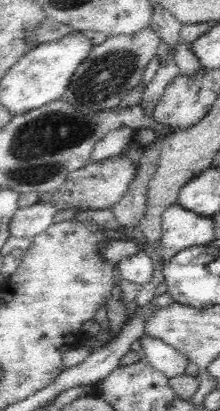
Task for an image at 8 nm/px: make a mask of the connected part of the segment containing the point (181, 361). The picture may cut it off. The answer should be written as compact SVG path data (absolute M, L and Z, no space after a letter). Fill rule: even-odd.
M147 334L140 338L140 344L144 352L143 360L161 371L167 378L181 376L185 373L189 359L176 348Z

